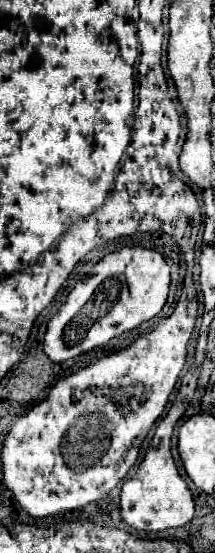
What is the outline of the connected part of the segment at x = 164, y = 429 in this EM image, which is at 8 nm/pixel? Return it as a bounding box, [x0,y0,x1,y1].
[120,385,194,531]

